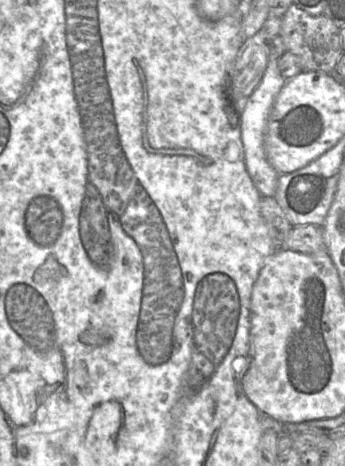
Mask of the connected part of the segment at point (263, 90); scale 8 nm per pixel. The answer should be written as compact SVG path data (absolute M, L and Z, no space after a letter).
M269 54L266 70L258 86L248 99L243 112L240 114L241 140L244 148L246 170L260 194L267 197L274 197L279 174L267 159L265 134L274 101L287 81L279 71L278 59L279 57L270 56Z

